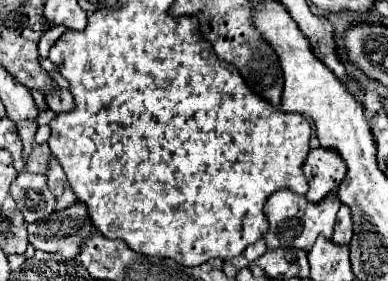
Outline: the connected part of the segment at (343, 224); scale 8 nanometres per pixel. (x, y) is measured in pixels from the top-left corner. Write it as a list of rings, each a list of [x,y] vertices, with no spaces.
[[[340,205],[334,235],[332,235],[332,243],[350,245],[350,239],[352,239],[352,215],[348,213],[346,205]]]

